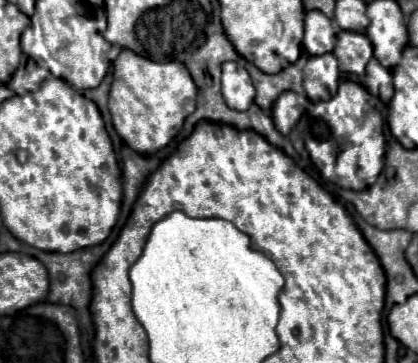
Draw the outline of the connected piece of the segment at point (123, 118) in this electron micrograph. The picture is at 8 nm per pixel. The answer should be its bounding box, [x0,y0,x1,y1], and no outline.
[109,50,197,154]

